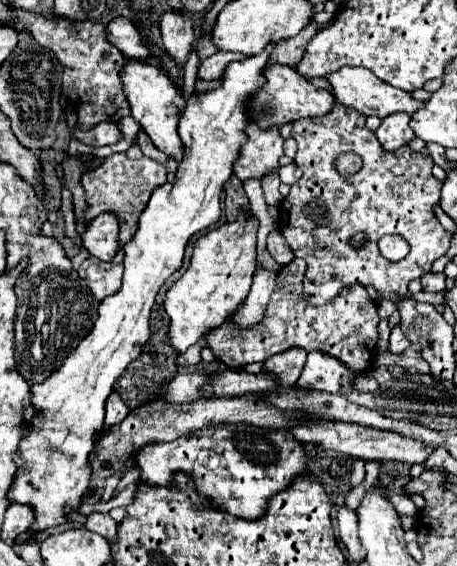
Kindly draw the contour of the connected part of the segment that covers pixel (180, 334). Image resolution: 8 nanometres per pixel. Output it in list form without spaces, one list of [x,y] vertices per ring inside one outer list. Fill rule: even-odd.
[[[241,214],[235,222],[223,224],[197,240],[187,272],[169,288],[165,296],[165,312],[169,316],[167,344],[177,354],[183,354],[209,330],[219,328],[245,302],[257,268],[257,228],[259,220],[255,216],[247,218]]]

